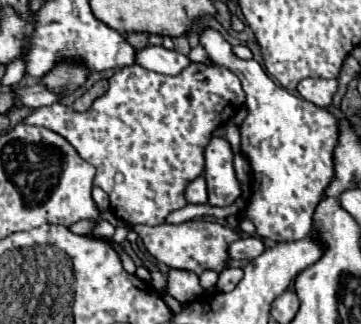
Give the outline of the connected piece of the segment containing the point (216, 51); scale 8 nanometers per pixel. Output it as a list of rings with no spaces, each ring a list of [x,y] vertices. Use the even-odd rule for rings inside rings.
[[[204,30],[200,42],[216,64],[234,70],[246,92],[244,104],[248,116],[240,124],[242,154],[252,166],[252,194],[246,216],[256,226],[260,238],[270,238],[274,242],[302,240],[312,228],[312,214],[324,188],[334,178],[332,152],[338,142],[336,118],[328,110],[278,86],[256,60],[236,58],[232,46],[216,30]]]

